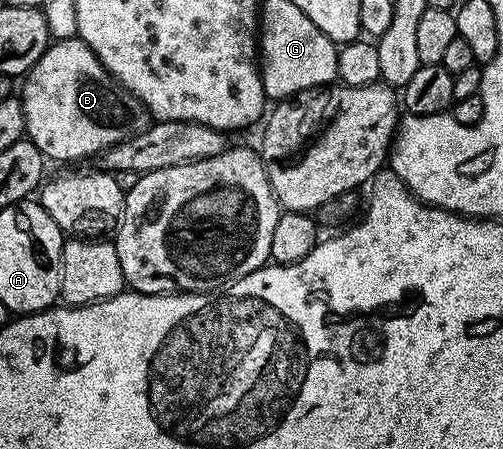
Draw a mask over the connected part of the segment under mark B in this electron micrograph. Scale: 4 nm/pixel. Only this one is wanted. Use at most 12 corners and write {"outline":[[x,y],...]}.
{"outline":[[77,37],[26,72],[25,134],[86,159],[152,125]]}

